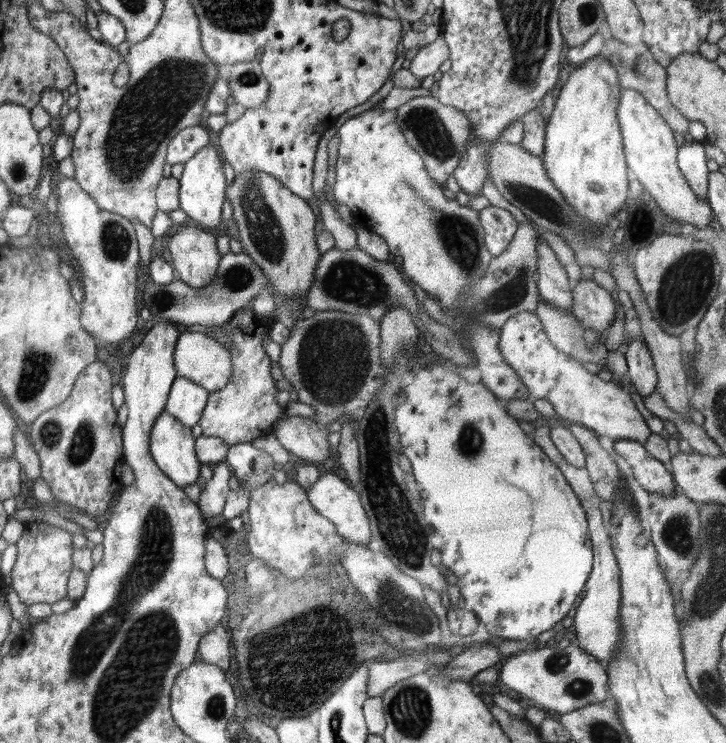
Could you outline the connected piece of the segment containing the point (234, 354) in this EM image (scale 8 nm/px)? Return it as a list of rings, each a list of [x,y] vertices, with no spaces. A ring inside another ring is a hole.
[[[250,307],[238,309],[232,318],[228,319],[222,326],[226,328],[224,334],[232,342],[232,348],[228,348],[230,358],[232,358],[232,375],[228,379],[228,385],[223,389],[212,391],[209,394],[206,406],[204,407],[200,422],[201,434],[209,437],[220,437],[232,446],[238,443],[250,442],[258,436],[268,436],[274,432],[274,422],[285,414],[285,408],[276,401],[278,388],[274,385],[276,381],[270,371],[272,361],[264,349],[264,336],[270,338],[270,330],[274,321],[266,314],[258,314]]]

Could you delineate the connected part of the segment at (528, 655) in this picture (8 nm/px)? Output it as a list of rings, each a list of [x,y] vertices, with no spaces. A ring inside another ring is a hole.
[[[572,642],[566,648],[544,647],[512,654],[500,668],[499,686],[505,692],[538,705],[554,716],[603,702],[609,696],[606,669],[596,657]]]

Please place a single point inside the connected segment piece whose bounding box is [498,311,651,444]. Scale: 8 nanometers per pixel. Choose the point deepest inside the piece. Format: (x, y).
(605, 408)

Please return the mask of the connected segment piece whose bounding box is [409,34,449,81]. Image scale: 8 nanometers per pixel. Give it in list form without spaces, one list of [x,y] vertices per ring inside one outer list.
[[[440,34],[436,40],[419,48],[418,54],[411,60],[409,71],[422,81],[426,76],[437,74],[446,60],[449,60],[449,48]]]

